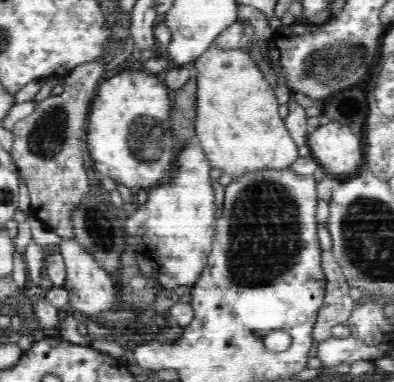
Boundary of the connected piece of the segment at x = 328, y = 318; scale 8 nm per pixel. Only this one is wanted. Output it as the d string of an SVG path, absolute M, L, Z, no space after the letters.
M322 251L322 267L327 279L326 291L312 332L312 337L318 342L332 337L333 326L347 324L348 317L355 308L355 300L349 293L349 284L332 251Z

